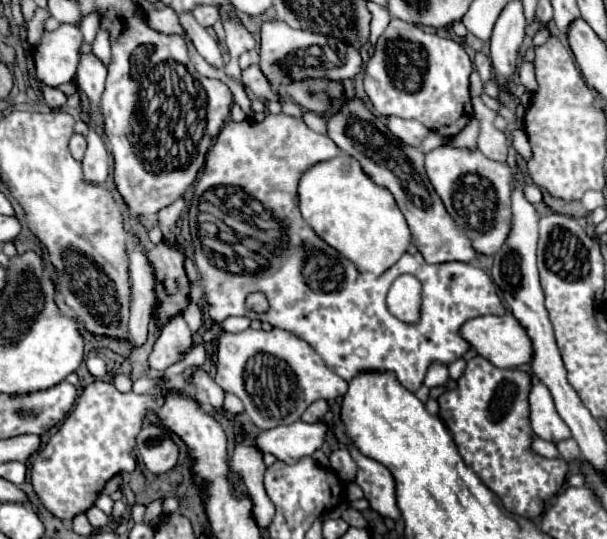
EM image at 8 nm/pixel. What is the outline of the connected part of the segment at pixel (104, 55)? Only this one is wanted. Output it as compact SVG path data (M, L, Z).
M101 27L99 31L97 31L97 37L95 37L95 41L93 41L93 53L107 65L109 63L109 53L111 53L111 49L109 49L109 31L105 29L105 27Z

